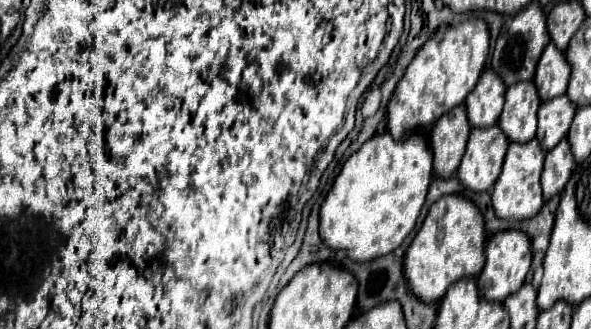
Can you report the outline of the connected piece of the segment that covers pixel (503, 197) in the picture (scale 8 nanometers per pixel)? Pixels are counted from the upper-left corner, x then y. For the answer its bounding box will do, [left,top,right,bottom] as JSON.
[492,140,544,220]

